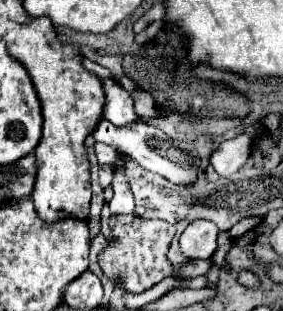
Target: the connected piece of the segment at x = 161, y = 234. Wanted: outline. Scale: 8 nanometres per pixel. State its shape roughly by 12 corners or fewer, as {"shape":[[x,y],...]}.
{"shape":[[114,215],[102,273],[128,293],[164,277],[206,275],[212,261],[188,261],[176,273],[166,257],[174,227]]}

